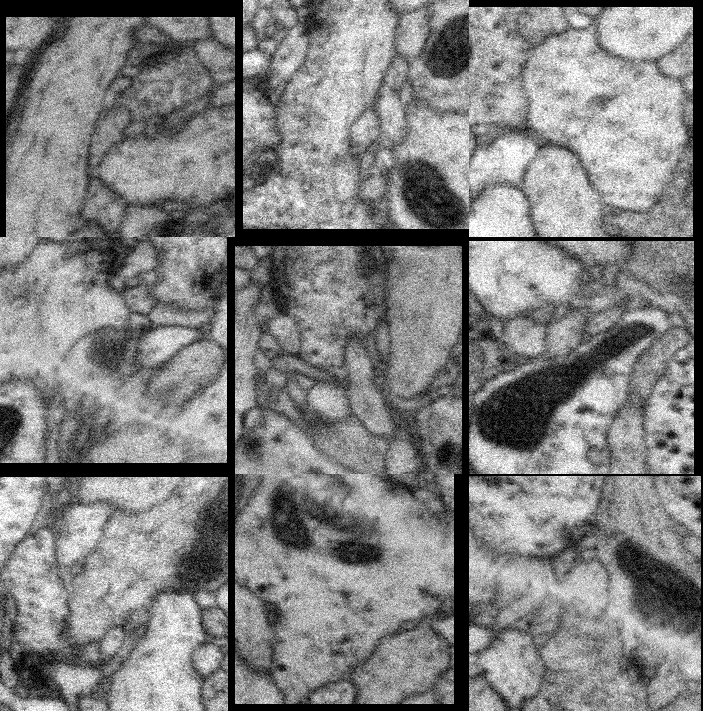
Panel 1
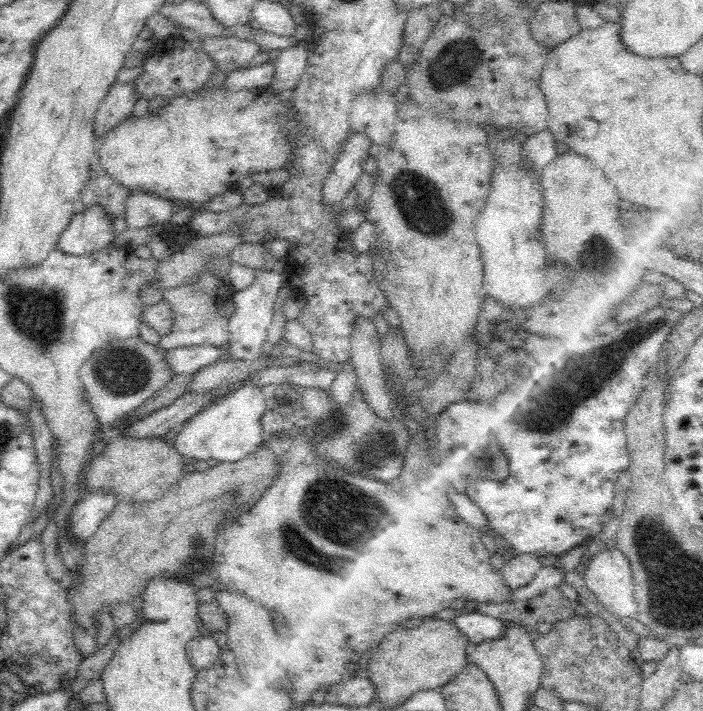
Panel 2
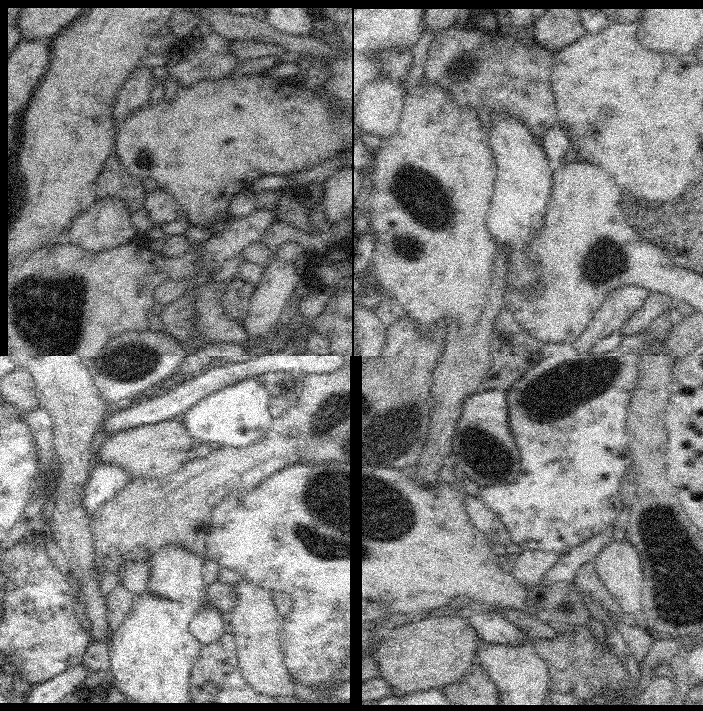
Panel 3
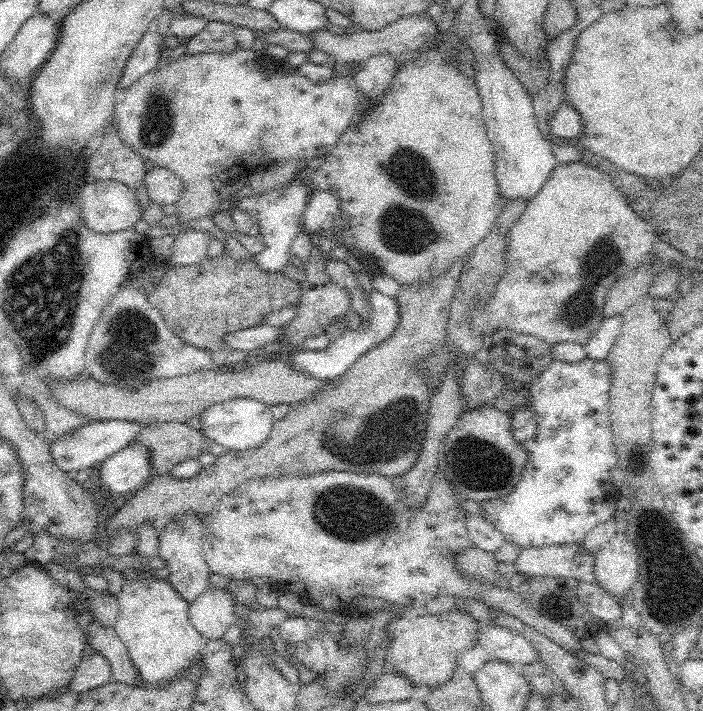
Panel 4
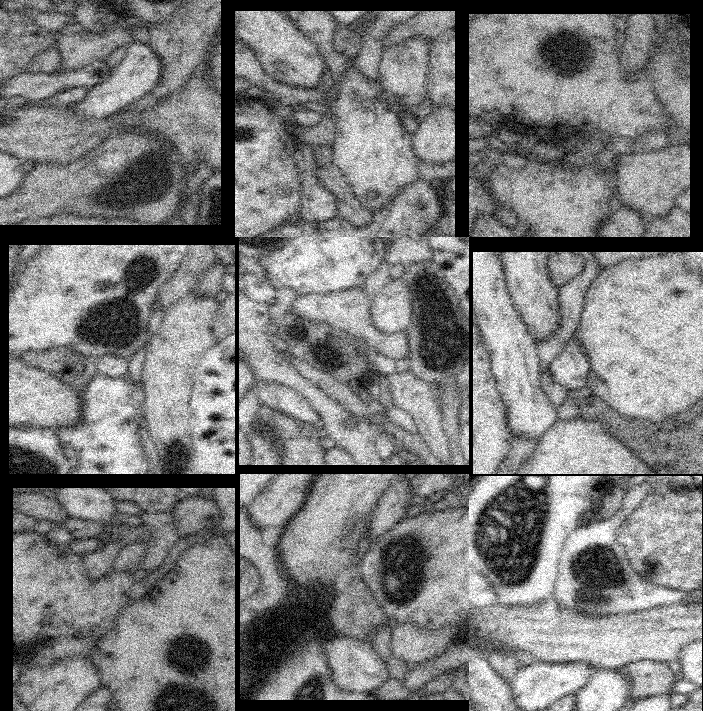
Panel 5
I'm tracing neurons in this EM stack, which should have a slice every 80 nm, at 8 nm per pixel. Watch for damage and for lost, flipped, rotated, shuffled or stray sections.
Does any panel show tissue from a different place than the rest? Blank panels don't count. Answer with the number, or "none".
none

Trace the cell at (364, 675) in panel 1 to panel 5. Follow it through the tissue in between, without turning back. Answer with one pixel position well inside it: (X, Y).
(650, 182)

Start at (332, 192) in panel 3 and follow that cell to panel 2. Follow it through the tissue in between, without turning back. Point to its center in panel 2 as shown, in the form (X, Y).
(348, 167)

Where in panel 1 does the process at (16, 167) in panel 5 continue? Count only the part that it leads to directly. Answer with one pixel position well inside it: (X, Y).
(212, 416)

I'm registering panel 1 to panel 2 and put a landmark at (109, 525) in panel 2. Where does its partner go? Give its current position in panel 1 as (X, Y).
(116, 525)

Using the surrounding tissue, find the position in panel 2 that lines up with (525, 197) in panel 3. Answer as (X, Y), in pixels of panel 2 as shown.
(518, 194)

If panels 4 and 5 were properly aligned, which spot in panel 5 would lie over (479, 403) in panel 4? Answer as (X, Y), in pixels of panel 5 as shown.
(19, 411)

